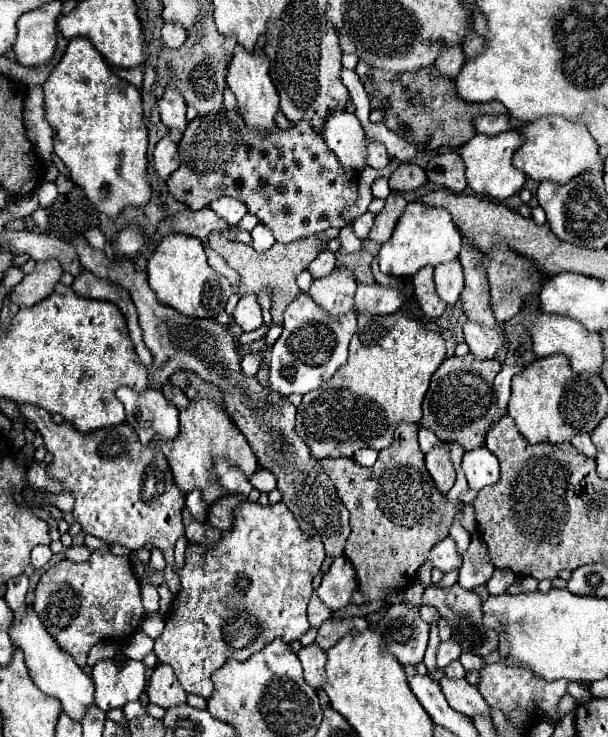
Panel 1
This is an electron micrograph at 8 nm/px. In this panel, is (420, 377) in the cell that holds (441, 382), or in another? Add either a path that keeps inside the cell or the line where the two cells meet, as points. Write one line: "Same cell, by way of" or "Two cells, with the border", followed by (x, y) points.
Two cells, with the border (419, 425), (423, 416), (422, 404), (430, 387), (432, 376), (447, 358)

